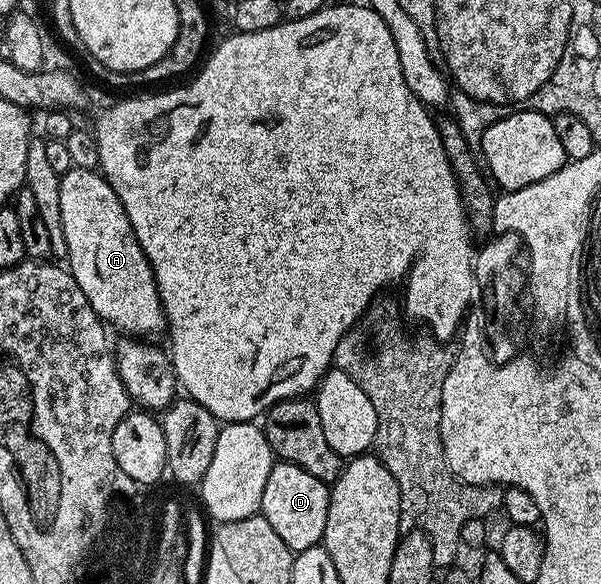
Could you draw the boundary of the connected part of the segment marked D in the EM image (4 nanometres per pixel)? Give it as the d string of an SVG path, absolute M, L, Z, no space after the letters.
M278 461L268 473L268 485L264 485L260 513L268 525L276 529L280 541L284 541L290 551L297 553L321 544L324 525L328 521L329 504L330 487L327 484L300 469L300 465Z

